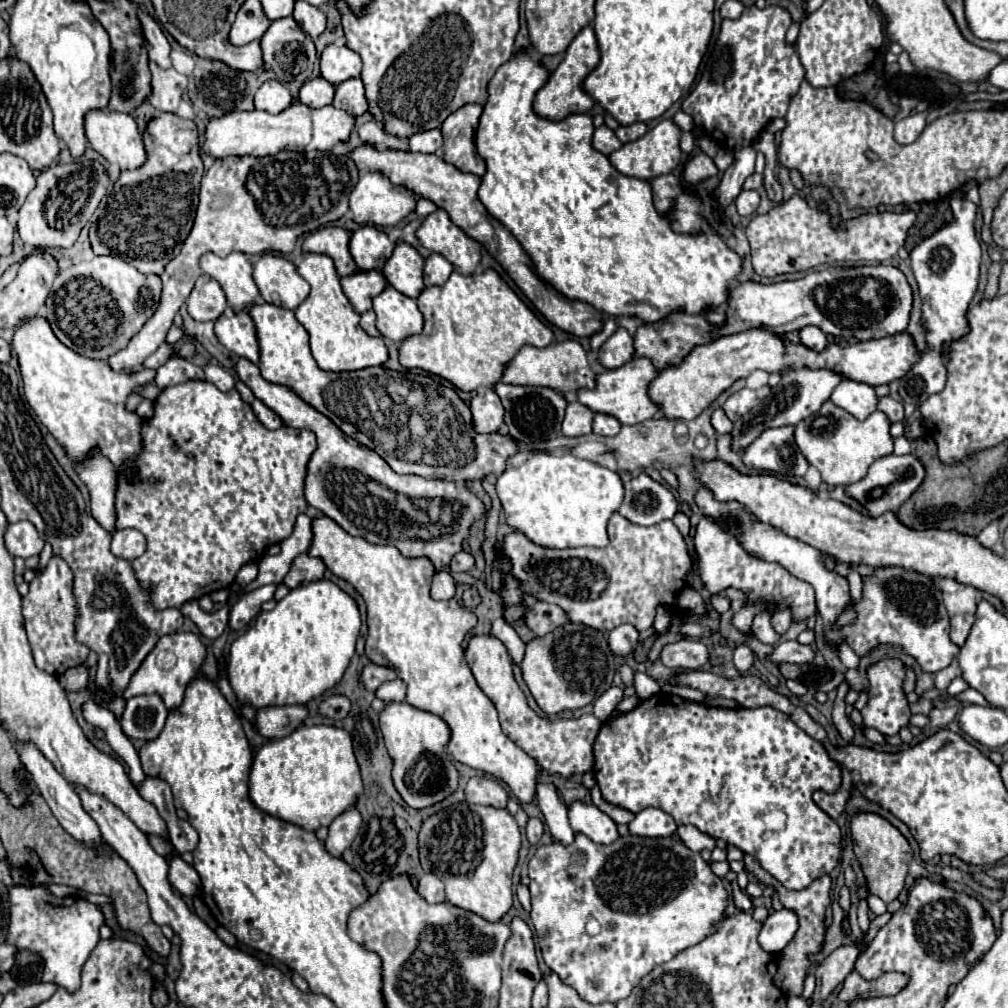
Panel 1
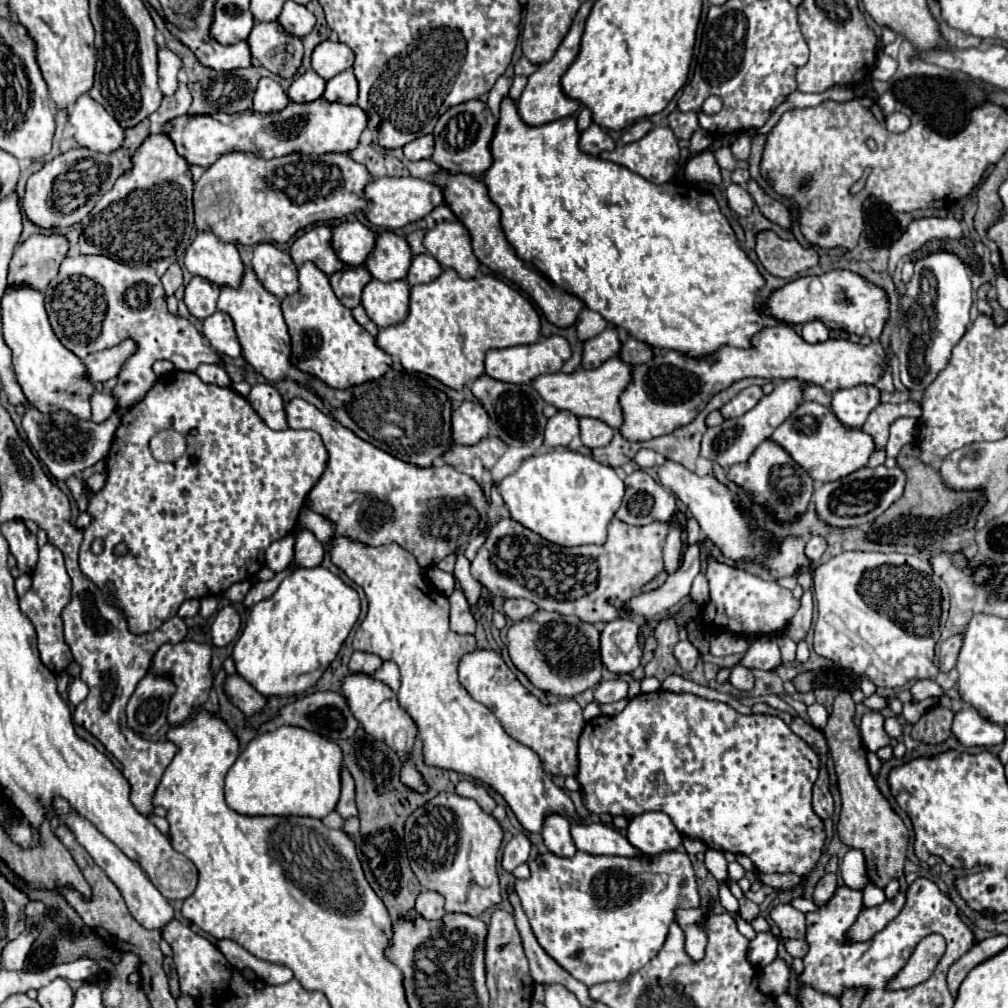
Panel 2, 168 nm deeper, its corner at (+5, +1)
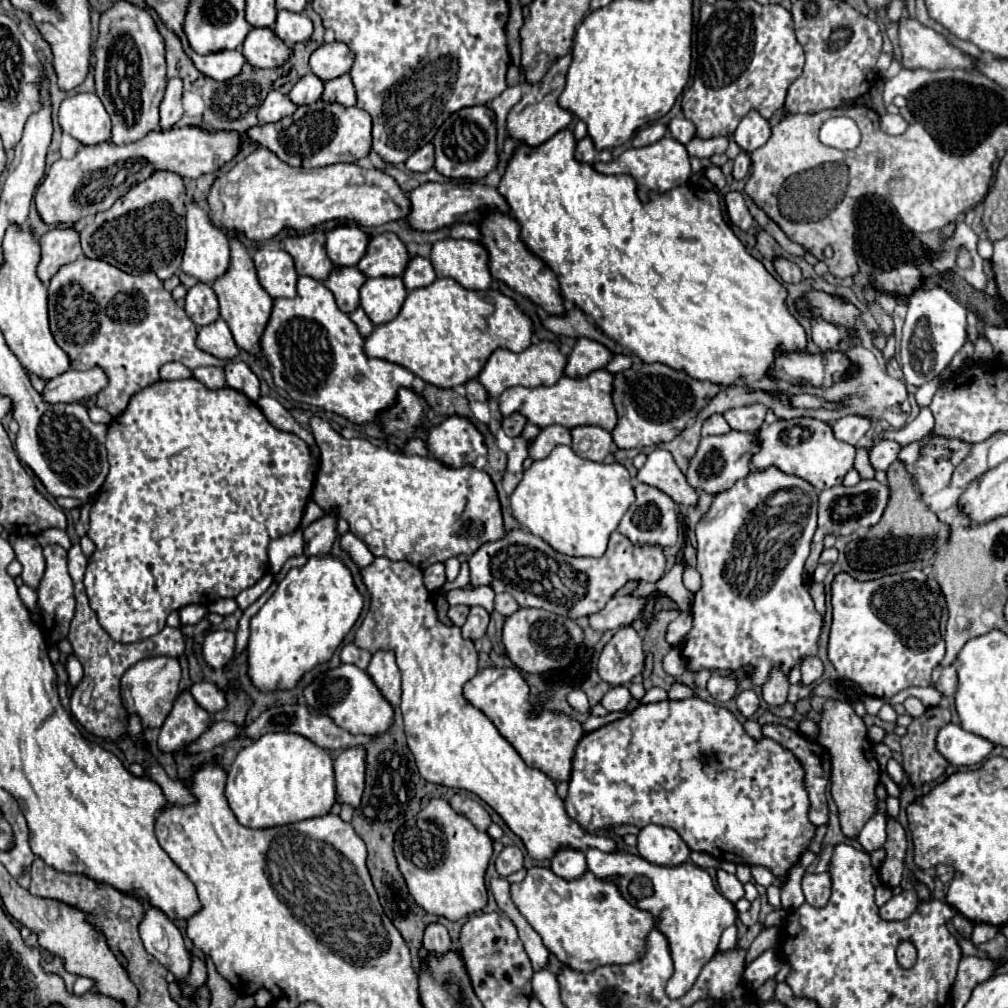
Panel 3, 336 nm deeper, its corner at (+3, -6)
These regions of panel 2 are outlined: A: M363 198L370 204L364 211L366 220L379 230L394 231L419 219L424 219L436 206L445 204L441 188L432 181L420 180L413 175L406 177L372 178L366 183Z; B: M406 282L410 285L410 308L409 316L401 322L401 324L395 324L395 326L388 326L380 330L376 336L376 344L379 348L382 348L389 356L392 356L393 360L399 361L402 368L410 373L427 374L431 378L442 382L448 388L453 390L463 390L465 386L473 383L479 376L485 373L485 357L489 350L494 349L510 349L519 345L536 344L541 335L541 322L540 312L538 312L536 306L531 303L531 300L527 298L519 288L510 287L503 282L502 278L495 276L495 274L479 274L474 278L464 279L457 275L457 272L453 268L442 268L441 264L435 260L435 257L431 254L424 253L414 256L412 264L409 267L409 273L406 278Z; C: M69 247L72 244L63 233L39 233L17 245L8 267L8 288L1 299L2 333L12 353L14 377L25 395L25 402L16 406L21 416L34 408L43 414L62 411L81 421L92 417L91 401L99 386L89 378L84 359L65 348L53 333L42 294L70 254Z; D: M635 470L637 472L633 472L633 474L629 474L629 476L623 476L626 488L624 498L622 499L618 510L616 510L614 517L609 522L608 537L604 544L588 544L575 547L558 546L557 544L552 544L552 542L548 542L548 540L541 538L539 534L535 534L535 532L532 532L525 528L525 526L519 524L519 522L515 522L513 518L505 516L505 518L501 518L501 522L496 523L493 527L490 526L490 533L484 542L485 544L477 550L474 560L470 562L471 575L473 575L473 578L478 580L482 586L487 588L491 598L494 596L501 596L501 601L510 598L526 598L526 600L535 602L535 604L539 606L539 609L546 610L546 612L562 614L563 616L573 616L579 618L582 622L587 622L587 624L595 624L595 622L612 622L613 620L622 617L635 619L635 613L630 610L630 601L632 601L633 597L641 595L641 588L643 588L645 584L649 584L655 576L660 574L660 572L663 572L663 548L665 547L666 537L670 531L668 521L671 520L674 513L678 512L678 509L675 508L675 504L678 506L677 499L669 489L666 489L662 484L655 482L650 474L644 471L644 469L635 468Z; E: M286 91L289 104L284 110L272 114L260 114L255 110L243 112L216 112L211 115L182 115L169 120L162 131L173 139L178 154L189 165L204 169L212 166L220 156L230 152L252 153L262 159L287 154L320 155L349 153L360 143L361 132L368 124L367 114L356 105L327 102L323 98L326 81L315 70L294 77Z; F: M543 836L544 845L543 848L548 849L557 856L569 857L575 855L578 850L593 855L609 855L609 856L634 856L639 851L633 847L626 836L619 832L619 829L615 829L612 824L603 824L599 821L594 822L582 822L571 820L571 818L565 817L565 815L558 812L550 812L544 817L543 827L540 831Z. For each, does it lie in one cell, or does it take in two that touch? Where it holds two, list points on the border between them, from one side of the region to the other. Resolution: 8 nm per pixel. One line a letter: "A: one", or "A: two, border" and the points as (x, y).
A: one
B: two, border (443, 268), (441, 273), (431, 281), (416, 283), (410, 287)
C: two, border (8, 287), (28, 286), (41, 293)
D: two, border (613, 517), (631, 525), (644, 525), (652, 521), (667, 522)
E: two, border (321, 97), (301, 103), (289, 101)
F: two, border (572, 822), (569, 827), (569, 835), (577, 851)

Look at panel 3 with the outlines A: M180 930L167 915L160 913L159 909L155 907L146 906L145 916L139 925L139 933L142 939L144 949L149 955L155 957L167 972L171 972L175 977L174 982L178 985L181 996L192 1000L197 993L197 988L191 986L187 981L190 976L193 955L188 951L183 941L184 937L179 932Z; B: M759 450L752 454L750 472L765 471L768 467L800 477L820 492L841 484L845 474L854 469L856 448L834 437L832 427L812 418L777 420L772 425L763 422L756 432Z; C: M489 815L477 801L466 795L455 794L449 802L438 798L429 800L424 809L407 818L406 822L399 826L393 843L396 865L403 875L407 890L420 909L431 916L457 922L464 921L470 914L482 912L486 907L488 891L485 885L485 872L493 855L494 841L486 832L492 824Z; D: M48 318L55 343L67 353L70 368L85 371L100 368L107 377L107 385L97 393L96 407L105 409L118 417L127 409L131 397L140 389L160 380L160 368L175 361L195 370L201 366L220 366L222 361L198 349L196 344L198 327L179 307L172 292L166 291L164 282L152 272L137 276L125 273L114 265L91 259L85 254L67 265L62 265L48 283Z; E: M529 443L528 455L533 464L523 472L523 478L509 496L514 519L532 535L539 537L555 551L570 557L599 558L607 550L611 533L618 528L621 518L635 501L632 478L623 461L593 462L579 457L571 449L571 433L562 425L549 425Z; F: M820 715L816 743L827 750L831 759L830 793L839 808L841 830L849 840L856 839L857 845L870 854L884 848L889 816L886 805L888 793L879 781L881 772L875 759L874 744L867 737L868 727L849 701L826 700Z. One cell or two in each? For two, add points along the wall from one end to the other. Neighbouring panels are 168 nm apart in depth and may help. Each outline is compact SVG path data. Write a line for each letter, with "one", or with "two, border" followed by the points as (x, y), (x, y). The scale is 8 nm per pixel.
A: one
B: one
C: two, border (448, 802), (458, 814), (462, 814), (476, 828), (485, 832)
D: one
E: two, border (570, 446), (559, 444), (548, 455), (538, 458), (533, 462)
F: two, border (879, 782), (874, 791), (876, 797), (874, 812), (856, 838)

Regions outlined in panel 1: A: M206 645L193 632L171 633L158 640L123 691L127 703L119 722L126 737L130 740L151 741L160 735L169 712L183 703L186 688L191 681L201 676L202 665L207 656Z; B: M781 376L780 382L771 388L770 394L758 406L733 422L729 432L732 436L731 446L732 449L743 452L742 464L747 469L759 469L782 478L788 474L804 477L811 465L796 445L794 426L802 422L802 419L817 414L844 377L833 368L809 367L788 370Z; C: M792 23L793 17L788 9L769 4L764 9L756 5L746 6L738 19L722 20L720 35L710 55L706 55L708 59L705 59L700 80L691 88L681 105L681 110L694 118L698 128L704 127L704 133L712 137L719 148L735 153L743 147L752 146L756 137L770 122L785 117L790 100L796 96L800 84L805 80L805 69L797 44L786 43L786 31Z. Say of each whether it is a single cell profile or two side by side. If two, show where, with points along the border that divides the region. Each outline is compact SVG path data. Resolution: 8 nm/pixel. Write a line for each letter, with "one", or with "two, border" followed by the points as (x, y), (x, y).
A: two, border (127, 699), (135, 694), (156, 693), (169, 711)
B: two, border (793, 426), (786, 424), (766, 428), (742, 451)
C: one

